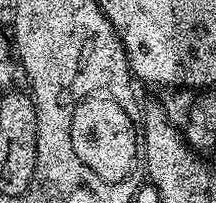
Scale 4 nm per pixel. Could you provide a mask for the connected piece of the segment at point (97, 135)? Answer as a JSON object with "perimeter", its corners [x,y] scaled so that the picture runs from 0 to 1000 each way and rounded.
{"perimeter":[[[481,453],[389,478],[343,542],[329,680],[352,768],[389,818],[491,897],[551,911],[606,847],[634,749],[644,764],[648,680],[606,571],[523,483]]]}

